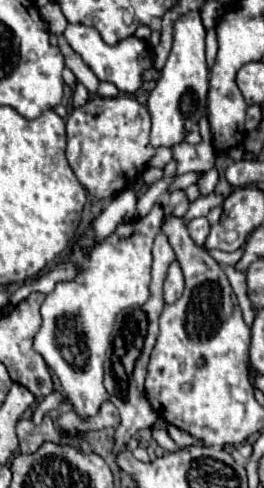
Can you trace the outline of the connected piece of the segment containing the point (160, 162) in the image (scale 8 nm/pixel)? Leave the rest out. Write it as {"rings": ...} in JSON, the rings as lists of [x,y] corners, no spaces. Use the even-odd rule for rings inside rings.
{"rings":[[[92,96],[84,106],[74,108],[70,116],[66,118],[66,134],[68,134],[68,146],[66,146],[66,158],[76,174],[78,182],[98,200],[110,200],[118,192],[126,190],[126,186],[134,186],[138,182],[138,176],[146,168],[164,168],[172,160],[170,148],[154,148],[148,140],[150,136],[150,114],[148,110],[138,104],[134,98],[128,96],[116,96],[116,98],[100,98]]]}

